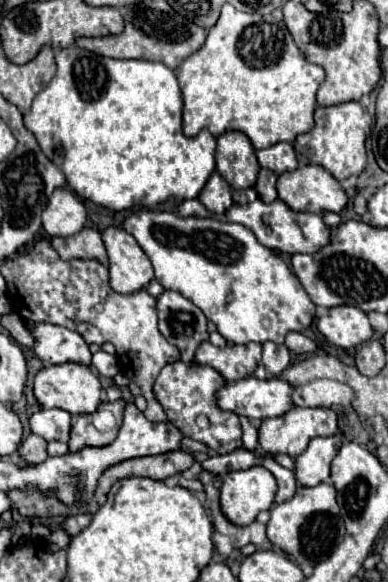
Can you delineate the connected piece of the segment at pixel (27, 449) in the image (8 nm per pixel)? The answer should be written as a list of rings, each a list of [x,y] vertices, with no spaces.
[[[29,434],[23,440],[21,448],[19,448],[19,456],[25,462],[29,462],[29,464],[41,464],[41,462],[45,462],[47,456],[49,456],[47,454],[47,440],[41,438],[41,436],[37,436],[37,434]]]

